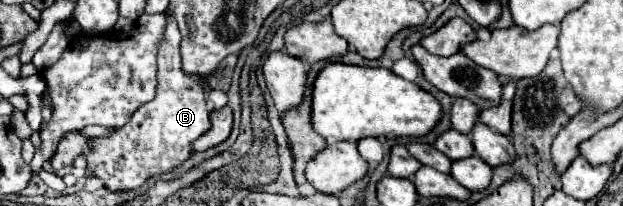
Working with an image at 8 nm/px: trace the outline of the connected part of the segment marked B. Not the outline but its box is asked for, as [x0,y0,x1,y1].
[86,20,210,190]

